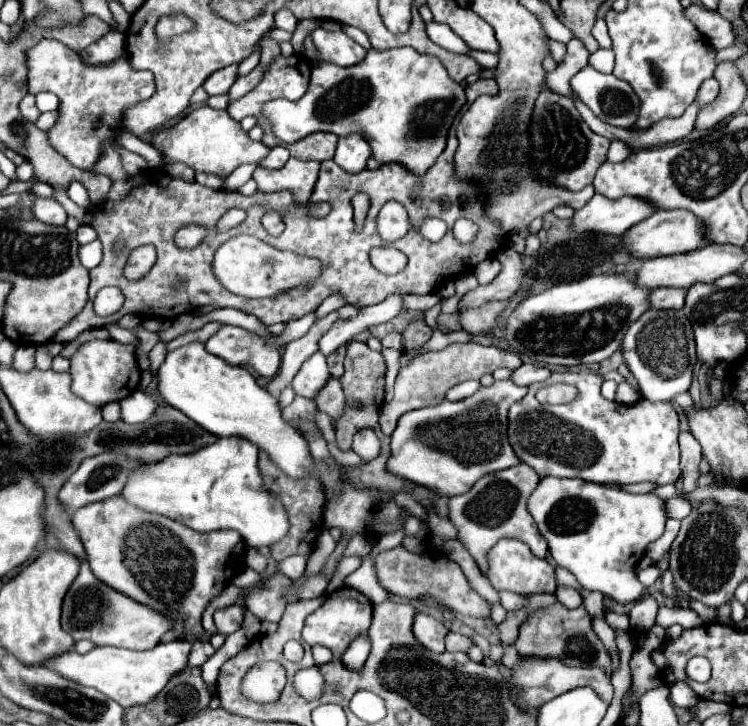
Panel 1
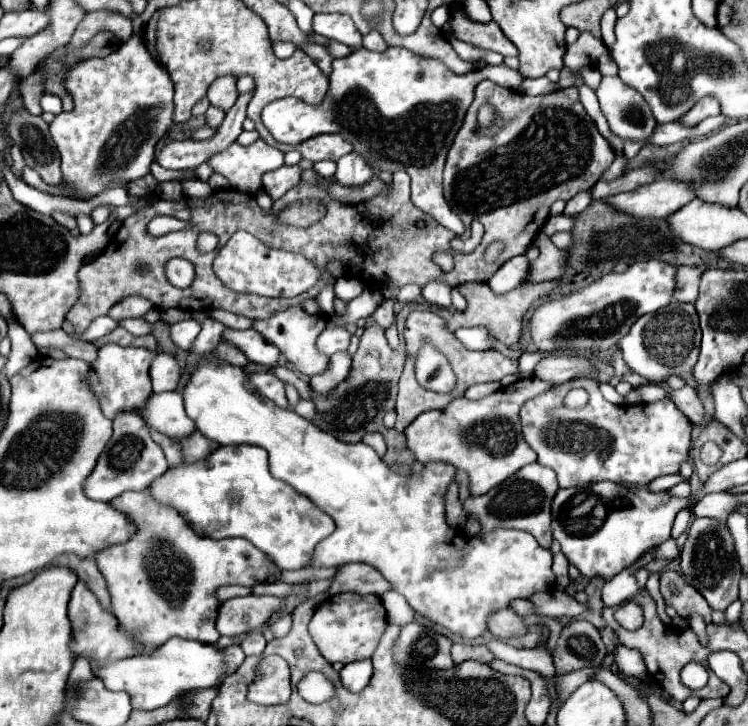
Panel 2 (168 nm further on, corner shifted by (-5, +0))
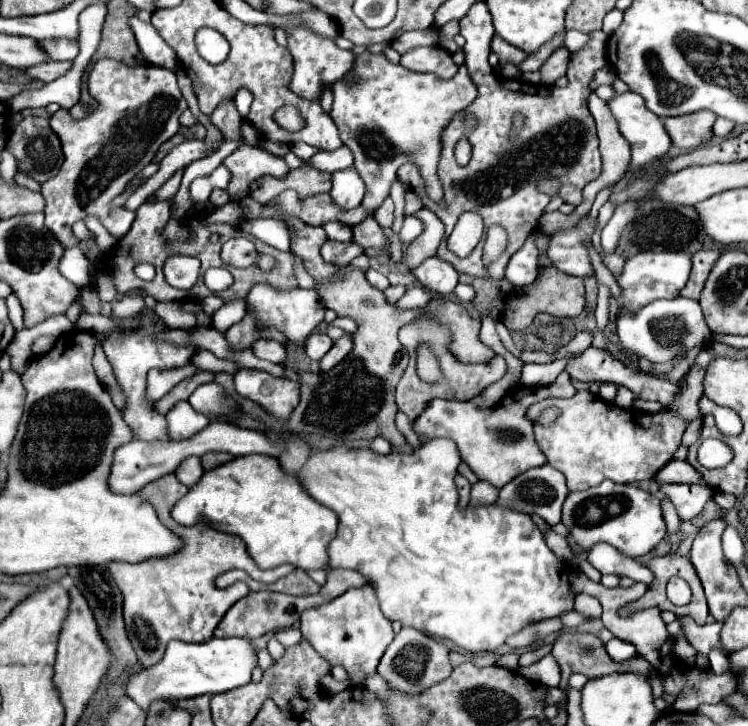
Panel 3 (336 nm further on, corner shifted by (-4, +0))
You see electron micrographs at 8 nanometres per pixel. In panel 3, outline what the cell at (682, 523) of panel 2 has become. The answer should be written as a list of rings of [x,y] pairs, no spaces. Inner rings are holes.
[[[666,483],[660,485],[662,493],[674,503],[678,515],[688,521],[696,517],[704,505],[714,497],[714,491],[704,485],[680,485],[680,483]]]

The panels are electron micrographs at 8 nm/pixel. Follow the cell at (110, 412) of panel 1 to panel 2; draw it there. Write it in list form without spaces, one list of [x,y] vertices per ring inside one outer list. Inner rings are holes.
[[[125,411],[113,419],[113,437],[97,459],[93,473],[83,483],[83,491],[87,497],[95,501],[111,501],[119,497],[123,491],[143,491],[147,489],[159,475],[167,471],[167,459],[163,449],[151,439],[151,433],[143,419],[137,413]]]

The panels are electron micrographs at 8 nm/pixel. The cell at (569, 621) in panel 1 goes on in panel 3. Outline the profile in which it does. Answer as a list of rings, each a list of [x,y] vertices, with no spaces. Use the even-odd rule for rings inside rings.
[[[562,633],[552,647],[552,655],[562,669],[562,683],[566,683],[572,673],[582,673],[588,679],[596,679],[596,677],[602,677],[602,675],[624,673],[624,671],[638,671],[638,673],[644,673],[644,675],[650,675],[654,671],[654,667],[650,667],[650,663],[646,663],[646,659],[642,659],[640,655],[636,655],[628,661],[622,661],[622,663],[612,661],[610,655],[606,653],[602,641],[596,635],[590,635],[590,633]]]

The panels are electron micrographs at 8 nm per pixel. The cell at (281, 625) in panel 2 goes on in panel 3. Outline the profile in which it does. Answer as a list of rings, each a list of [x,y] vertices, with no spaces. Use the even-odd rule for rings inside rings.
[[[296,627],[290,629],[282,629],[276,633],[276,639],[284,645],[284,647],[294,647],[300,643],[300,631]]]

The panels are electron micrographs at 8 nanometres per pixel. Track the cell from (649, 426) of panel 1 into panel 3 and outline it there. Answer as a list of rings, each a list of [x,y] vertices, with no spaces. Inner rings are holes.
[[[578,391],[570,399],[546,399],[540,403],[534,403],[528,409],[528,417],[534,419],[534,435],[536,443],[548,457],[548,465],[556,467],[566,475],[566,483],[570,491],[582,491],[590,489],[594,485],[600,485],[604,479],[612,479],[614,483],[636,483],[644,479],[652,479],[674,455],[678,449],[682,435],[684,435],[684,421],[678,415],[672,415],[668,409],[662,409],[658,413],[642,413],[636,409],[622,409],[614,403],[604,403],[590,391]],[[546,407],[556,407],[560,415],[552,425],[540,425],[536,419],[540,417],[540,411]]]

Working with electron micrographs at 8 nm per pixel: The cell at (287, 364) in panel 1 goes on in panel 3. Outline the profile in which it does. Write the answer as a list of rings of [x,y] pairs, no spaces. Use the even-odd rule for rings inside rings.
[[[240,369],[234,375],[234,387],[238,391],[238,395],[262,405],[262,409],[270,415],[274,415],[280,421],[290,419],[290,411],[294,411],[296,403],[300,401],[300,387],[296,381],[292,379],[282,379],[282,377],[274,377],[270,373],[264,371],[256,371],[256,369]]]

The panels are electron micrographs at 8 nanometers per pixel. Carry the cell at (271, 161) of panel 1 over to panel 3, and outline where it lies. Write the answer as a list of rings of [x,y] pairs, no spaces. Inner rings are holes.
[[[294,143],[294,145],[290,145],[290,151],[298,157],[298,159],[302,159],[302,161],[308,161],[312,155],[316,155],[320,149],[312,149],[310,145],[306,145],[306,143]]]

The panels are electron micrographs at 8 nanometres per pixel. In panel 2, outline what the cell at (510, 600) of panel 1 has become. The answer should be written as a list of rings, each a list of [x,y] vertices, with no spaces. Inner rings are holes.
[[[549,591],[549,593],[539,593],[529,599],[535,607],[537,615],[545,617],[579,617],[587,613],[587,605],[577,603],[573,597],[569,597],[565,591]]]

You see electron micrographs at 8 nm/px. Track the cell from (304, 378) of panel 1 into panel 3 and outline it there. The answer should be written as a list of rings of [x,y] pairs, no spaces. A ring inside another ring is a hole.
[[[258,283],[252,287],[250,295],[254,297],[248,297],[248,307],[258,315],[258,327],[274,327],[282,331],[298,347],[304,347],[308,335],[324,321],[324,303],[314,289],[278,289],[268,283]]]

